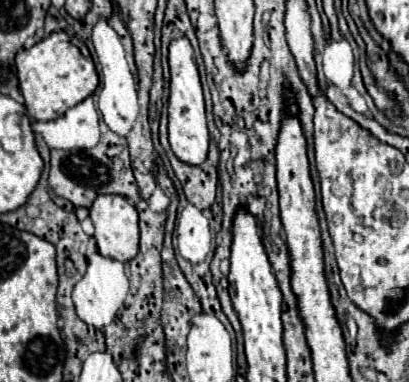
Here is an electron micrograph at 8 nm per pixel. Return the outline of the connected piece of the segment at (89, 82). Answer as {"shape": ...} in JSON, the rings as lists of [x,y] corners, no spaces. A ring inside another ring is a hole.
{"shape":[[[51,32],[29,50],[21,50],[17,54],[17,76],[27,114],[41,122],[59,118],[69,108],[91,96],[99,84],[93,60],[73,44],[73,38],[67,32]]]}

